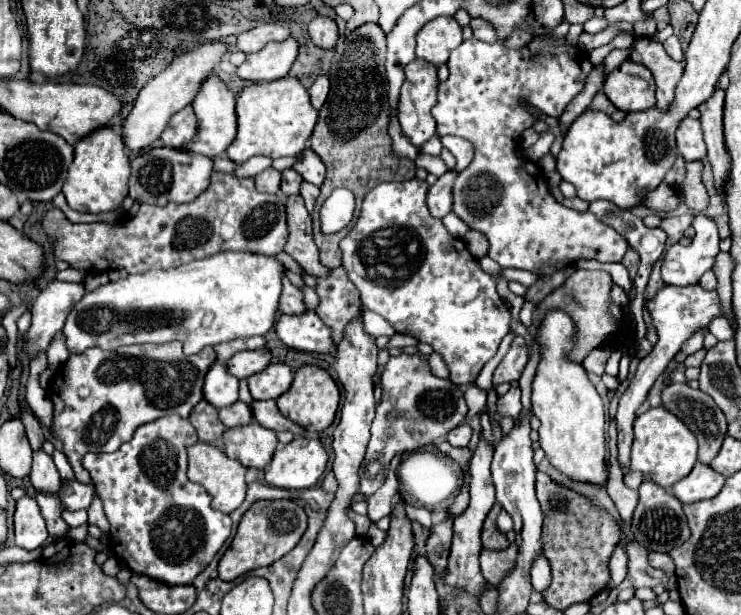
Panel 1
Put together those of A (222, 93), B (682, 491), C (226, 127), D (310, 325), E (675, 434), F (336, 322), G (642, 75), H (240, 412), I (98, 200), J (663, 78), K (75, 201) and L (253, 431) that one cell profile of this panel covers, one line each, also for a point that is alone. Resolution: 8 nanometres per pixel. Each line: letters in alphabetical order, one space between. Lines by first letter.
A C
B
D
E
F
G
H
I K
J
L

